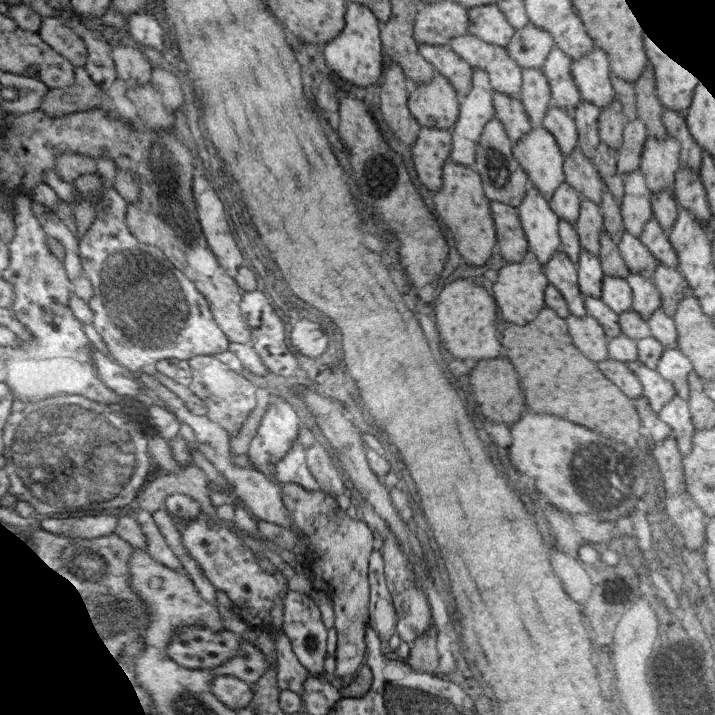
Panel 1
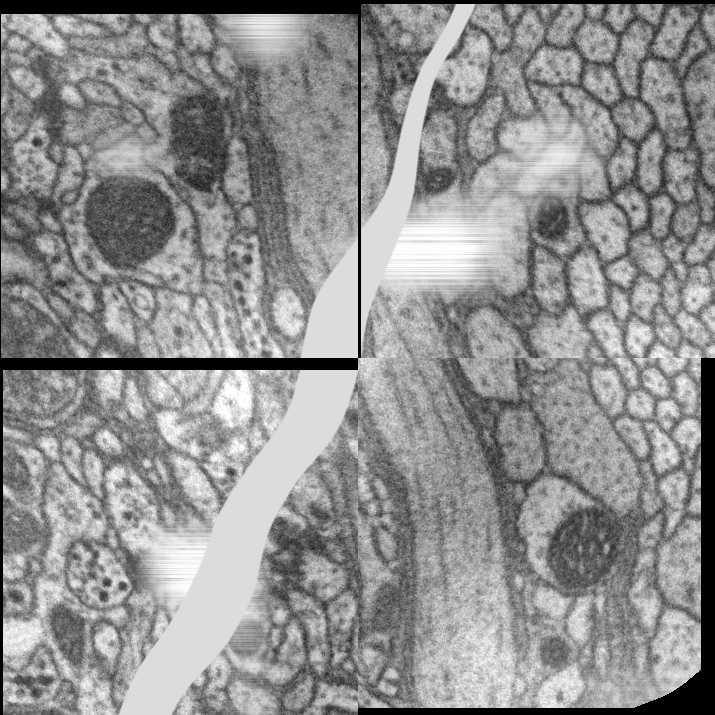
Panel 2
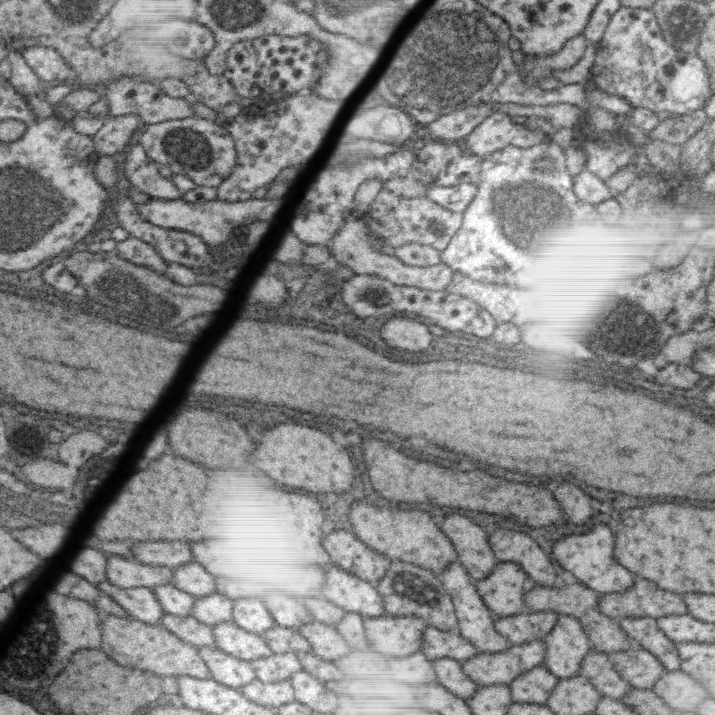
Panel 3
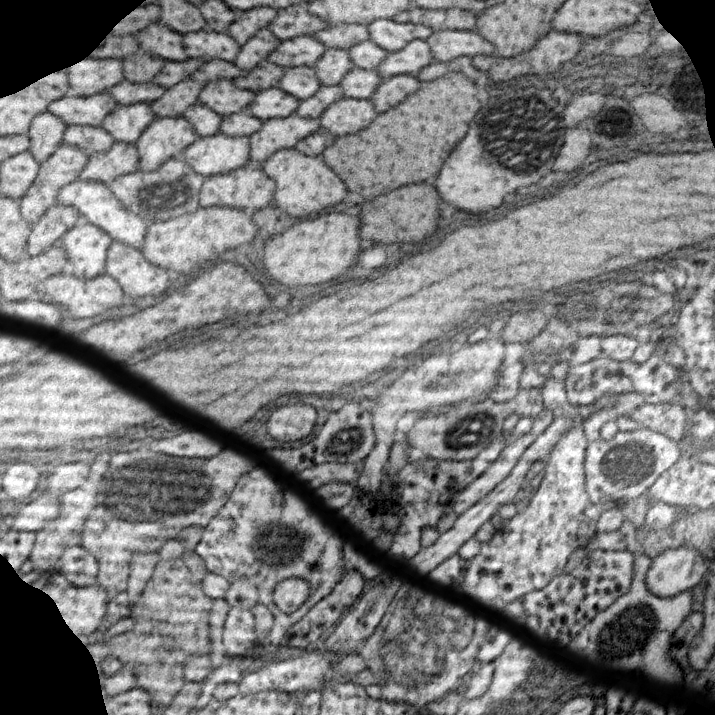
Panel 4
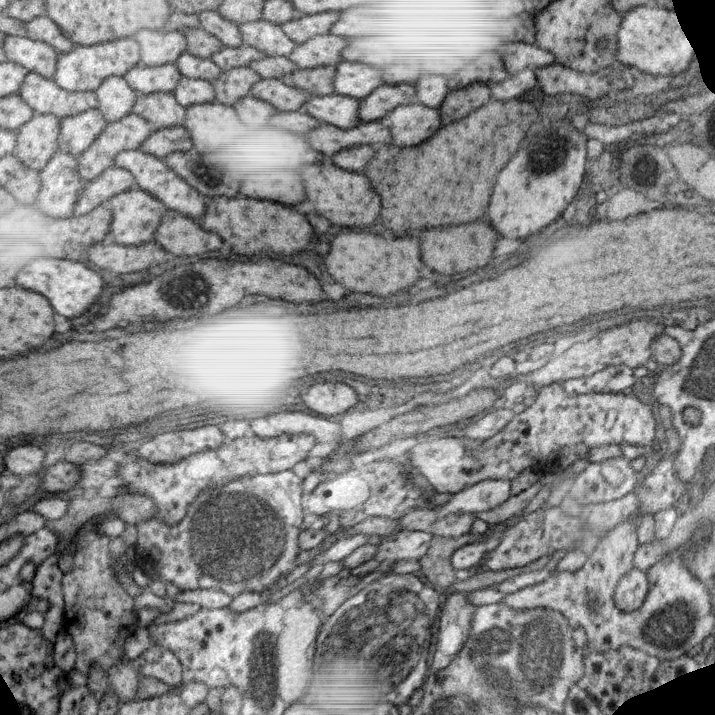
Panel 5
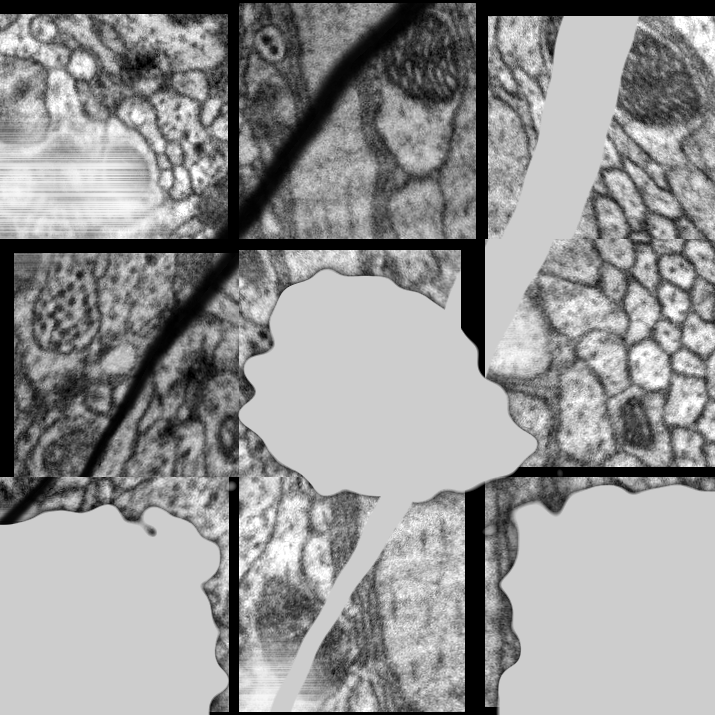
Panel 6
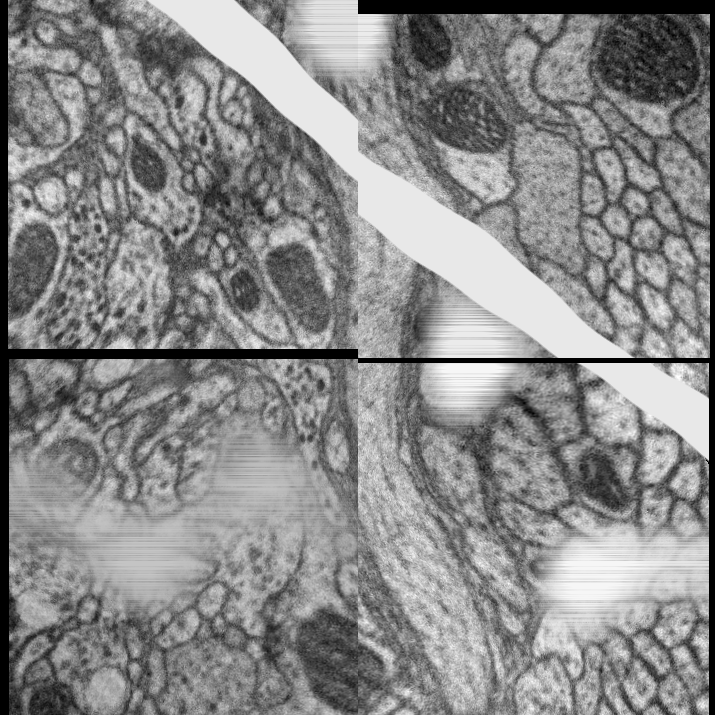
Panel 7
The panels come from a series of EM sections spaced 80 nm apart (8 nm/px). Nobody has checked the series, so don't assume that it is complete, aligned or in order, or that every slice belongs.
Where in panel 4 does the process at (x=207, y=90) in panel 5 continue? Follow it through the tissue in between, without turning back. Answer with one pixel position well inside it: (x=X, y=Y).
(x=127, y=124)

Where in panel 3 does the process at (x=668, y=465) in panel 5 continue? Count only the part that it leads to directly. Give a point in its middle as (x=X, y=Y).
(x=118, y=131)

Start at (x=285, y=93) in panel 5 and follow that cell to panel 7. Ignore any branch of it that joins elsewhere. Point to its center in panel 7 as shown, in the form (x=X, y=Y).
(x=691, y=350)

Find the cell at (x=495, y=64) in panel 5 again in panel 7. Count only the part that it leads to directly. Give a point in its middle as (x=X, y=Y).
(x=609, y=168)

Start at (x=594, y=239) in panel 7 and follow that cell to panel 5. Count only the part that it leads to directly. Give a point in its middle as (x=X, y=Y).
(x=410, y=124)

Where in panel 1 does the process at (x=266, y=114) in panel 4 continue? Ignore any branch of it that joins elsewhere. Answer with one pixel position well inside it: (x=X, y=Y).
(x=590, y=273)

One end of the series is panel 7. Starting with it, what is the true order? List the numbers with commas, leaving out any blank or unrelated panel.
7, 6, 4, 3, 2, 1, 5

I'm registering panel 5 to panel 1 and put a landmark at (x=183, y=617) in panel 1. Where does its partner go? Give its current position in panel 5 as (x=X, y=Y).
(x=558, y=596)

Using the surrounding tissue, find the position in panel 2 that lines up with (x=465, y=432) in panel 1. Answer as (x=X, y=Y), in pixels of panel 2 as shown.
(x=481, y=498)

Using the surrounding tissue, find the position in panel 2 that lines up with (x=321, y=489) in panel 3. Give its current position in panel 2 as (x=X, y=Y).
(x=515, y=325)

